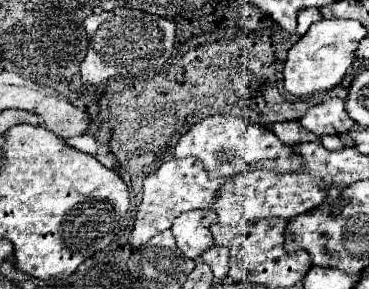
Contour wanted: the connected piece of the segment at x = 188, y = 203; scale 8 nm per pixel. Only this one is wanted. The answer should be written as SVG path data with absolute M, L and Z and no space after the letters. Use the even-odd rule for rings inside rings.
M174 158L164 162L156 172L148 174L144 180L144 198L138 208L128 244L138 248L152 236L168 230L180 214L196 208L212 208L218 200L218 190L222 190L224 186L224 180L232 178L210 178L206 170L202 170L202 162L198 162L198 158Z

